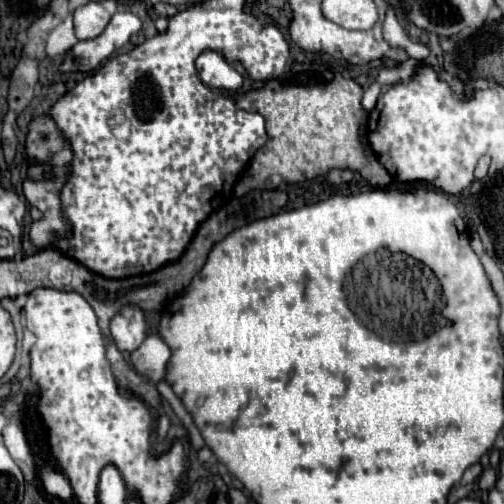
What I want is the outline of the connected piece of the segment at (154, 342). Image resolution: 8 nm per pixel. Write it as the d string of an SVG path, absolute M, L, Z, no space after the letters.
M150 334L142 342L142 346L136 352L132 352L134 368L152 382L162 382L166 378L168 362L170 362L170 348L158 334Z

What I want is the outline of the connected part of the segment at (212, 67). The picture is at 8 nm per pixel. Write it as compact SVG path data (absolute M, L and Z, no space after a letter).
M204 52L196 60L200 80L210 88L224 88L224 76L220 76L220 54Z

